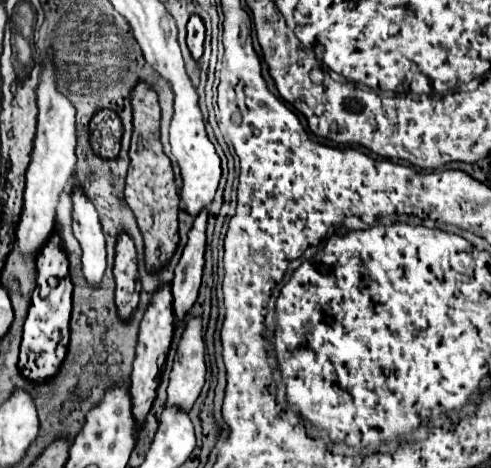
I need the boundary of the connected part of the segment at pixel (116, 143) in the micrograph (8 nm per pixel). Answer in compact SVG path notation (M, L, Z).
M98 109L94 113L94 127L90 131L90 143L94 153L104 159L114 159L120 151L120 139L122 139L120 117L108 113L108 109Z

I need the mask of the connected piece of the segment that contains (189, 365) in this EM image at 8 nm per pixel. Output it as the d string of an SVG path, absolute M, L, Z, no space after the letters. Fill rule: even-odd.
M190 319L182 339L178 343L178 351L174 357L174 367L170 373L168 385L168 405L176 403L184 411L190 411L194 401L198 399L204 377L206 377L206 359L204 359L204 339L202 339L202 319Z

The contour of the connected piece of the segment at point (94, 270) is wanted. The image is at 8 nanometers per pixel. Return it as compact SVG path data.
M74 181L74 187L72 187L72 205L74 205L72 207L72 231L74 231L74 237L78 239L80 247L82 247L82 269L84 269L84 275L86 275L86 279L90 283L100 283L102 275L104 275L104 269L106 269L104 233L102 233L102 227L100 227L98 213L94 209L94 205L88 203L88 197L80 189L80 185L76 185L76 181Z

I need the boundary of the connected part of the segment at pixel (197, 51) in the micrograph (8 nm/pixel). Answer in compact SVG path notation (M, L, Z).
M192 15L188 21L186 41L188 41L188 49L190 49L192 57L200 59L202 57L202 45L204 45L204 23L198 15Z

